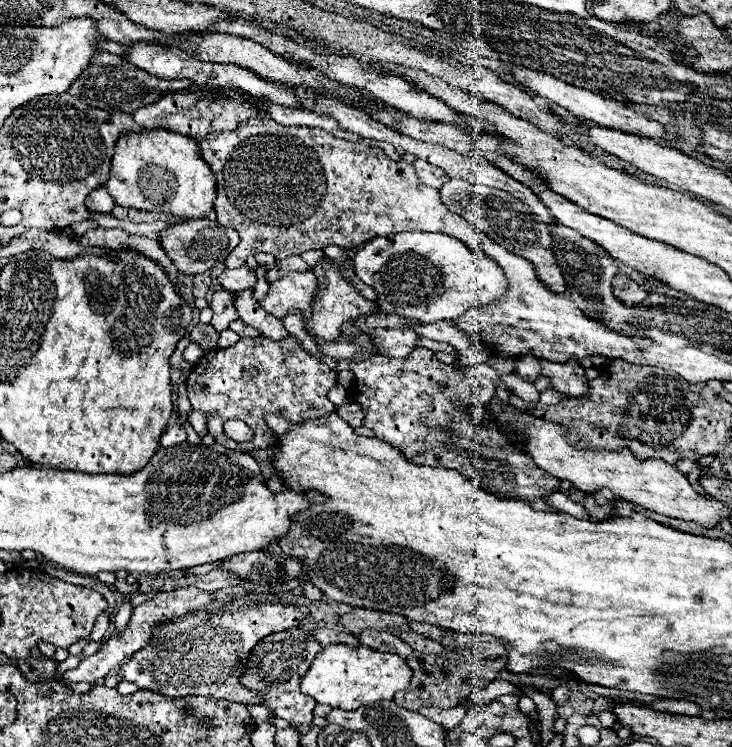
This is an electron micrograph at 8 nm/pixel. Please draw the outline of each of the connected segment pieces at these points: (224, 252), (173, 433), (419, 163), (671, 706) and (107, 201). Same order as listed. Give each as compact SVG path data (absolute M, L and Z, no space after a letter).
M200 218L200 220L178 222L178 224L162 230L158 234L158 242L160 242L162 250L168 254L168 258L174 262L178 272L184 276L190 276L190 274L206 272L214 264L222 262L224 256L228 256L228 252L232 252L238 246L240 236L232 228L220 228L212 218Z
M174 424L174 426L170 426L170 428L162 434L160 446L162 446L162 448L170 448L170 446L176 446L176 444L180 444L180 442L184 442L184 440L186 440L186 430L184 430L180 424Z
M416 160L414 162L414 168L416 168L416 174L418 178L426 184L426 186L432 186L432 188L442 188L446 182L448 182L448 176L442 168L436 168L434 164L426 162L426 160Z
M654 700L650 706L654 706L658 712L668 714L682 714L682 716L702 716L700 706L688 702L688 700Z
M104 186L92 190L84 204L90 212L98 212L98 214L110 214L112 208L114 208L114 200L112 200L112 196L108 196Z

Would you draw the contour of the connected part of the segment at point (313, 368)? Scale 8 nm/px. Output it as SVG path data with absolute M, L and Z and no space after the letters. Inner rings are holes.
M264 336L240 338L230 348L210 350L198 360L194 370L188 374L186 386L192 408L210 416L208 432L214 436L214 440L226 448L240 452L272 446L274 438L270 438L268 426L264 424L266 412L282 414L296 424L302 422L302 414L306 414L306 420L324 418L336 408L326 398L328 390L336 386L336 372L328 368L320 360L320 356L308 354L294 336L288 336L278 342ZM230 418L246 422L254 432L254 440L228 440L222 432L222 424Z

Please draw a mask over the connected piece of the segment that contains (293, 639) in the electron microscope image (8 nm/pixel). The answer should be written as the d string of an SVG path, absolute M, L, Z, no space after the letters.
M294 628L294 630L284 630L284 632L274 632L272 636L266 636L252 652L250 658L250 668L242 676L242 684L246 688L264 692L264 700L268 700L268 708L276 712L276 716L282 716L288 720L294 728L298 724L308 724L312 722L312 710L316 702L310 696L304 696L298 688L300 676L310 668L312 660L320 652L318 640L312 636L312 632L304 628Z

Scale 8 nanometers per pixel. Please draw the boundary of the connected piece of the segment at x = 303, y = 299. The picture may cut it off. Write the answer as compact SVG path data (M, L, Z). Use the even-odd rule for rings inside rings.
M312 270L304 274L290 272L282 280L270 284L270 292L264 300L260 300L260 306L276 318L284 318L290 310L300 310L306 322L312 310L312 298L316 294L316 288L318 284Z

